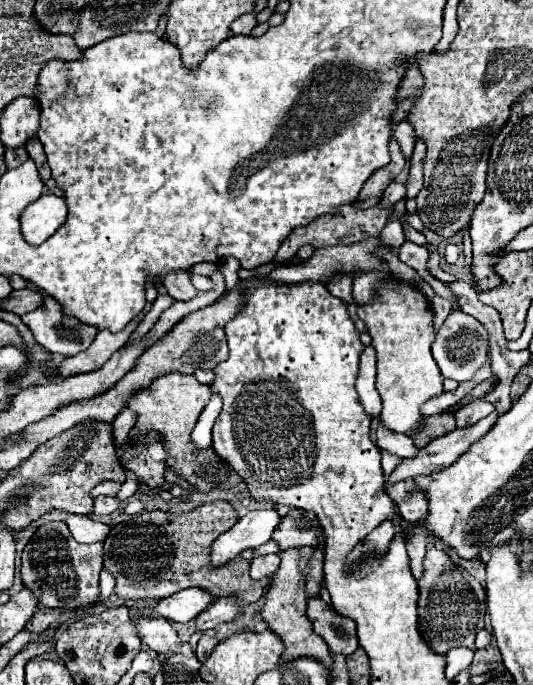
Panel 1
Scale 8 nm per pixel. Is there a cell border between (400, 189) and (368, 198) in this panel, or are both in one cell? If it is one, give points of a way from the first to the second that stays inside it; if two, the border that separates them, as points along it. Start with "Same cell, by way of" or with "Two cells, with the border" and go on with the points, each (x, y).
Two cells, with the border (378, 205), (380, 196), (382, 196), (382, 194), (387, 190), (387, 187), (394, 182)

